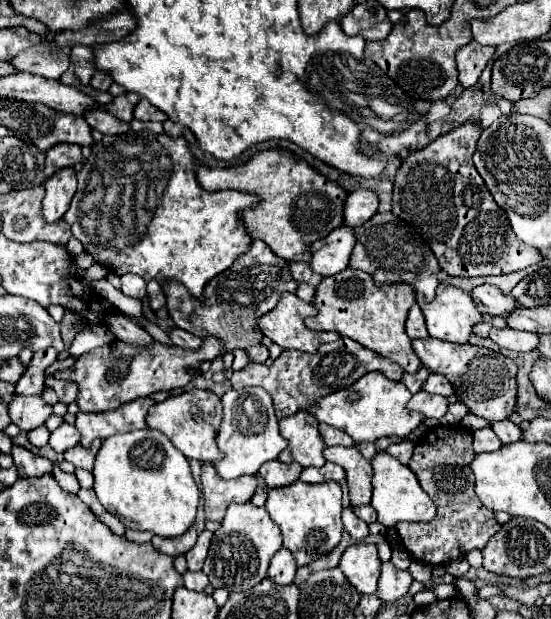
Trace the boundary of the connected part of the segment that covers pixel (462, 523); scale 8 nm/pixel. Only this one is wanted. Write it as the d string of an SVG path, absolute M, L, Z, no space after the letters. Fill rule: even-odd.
M462 425L432 427L428 435L416 443L408 467L420 481L420 487L436 503L438 513L430 523L396 523L396 533L406 551L426 565L438 567L452 559L464 557L472 549L482 549L500 529L492 511L488 511L474 493L474 475L470 471L472 433Z

